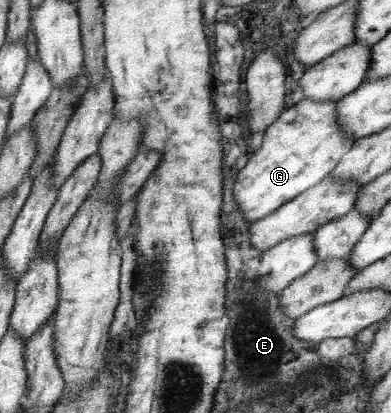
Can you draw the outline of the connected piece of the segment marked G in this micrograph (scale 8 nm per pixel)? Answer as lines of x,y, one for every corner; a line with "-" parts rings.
306,98
288,107
262,132
260,144
234,181
234,199
244,218
256,222
268,217
283,204
326,180
354,144
355,140
339,126
336,100
312,102

